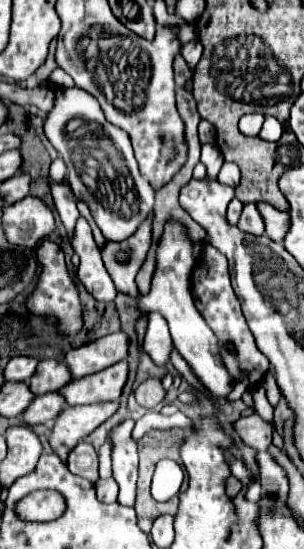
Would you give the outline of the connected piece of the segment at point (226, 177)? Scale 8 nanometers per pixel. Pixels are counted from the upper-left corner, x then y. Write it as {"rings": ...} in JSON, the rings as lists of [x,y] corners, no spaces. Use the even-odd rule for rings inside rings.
{"rings":[[[223,163],[217,179],[223,183],[223,185],[229,185],[229,187],[237,187],[239,185],[239,179],[241,179],[241,171],[235,163]]]}

